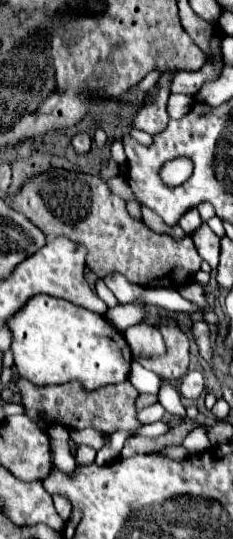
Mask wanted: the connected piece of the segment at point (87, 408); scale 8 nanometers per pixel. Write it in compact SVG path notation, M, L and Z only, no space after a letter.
M24 378L16 380L20 392L20 404L26 410L26 416L34 422L44 422L46 426L64 426L66 430L84 430L94 428L102 434L114 434L118 430L136 436L136 430L142 422L136 418L136 398L138 390L126 380L114 386L104 386L100 390L84 390L80 382L64 382L56 386L36 386Z

